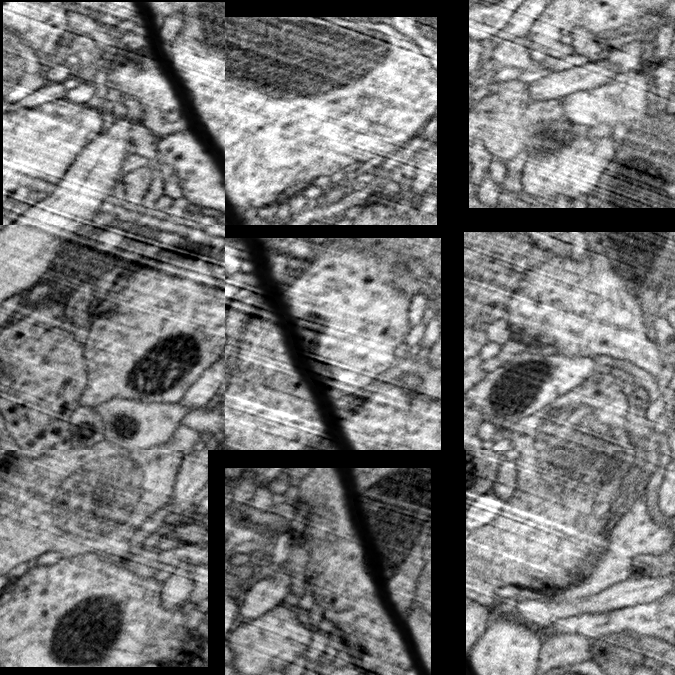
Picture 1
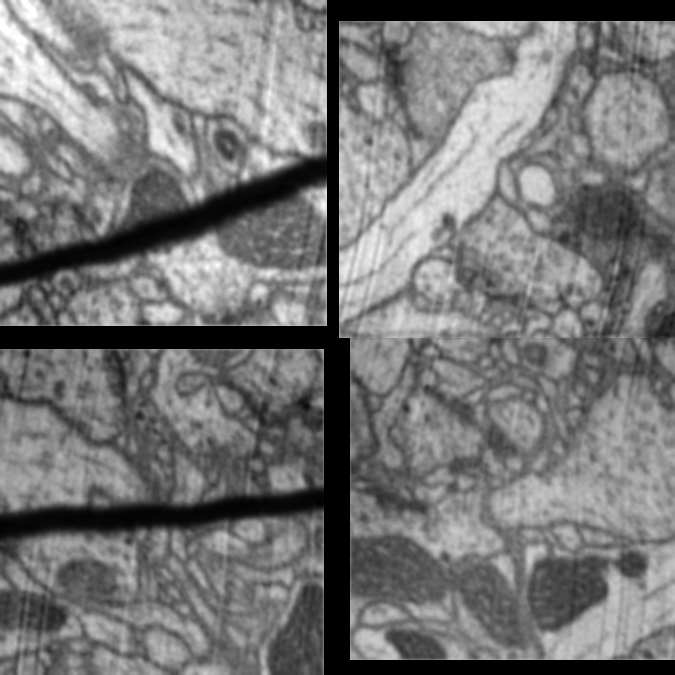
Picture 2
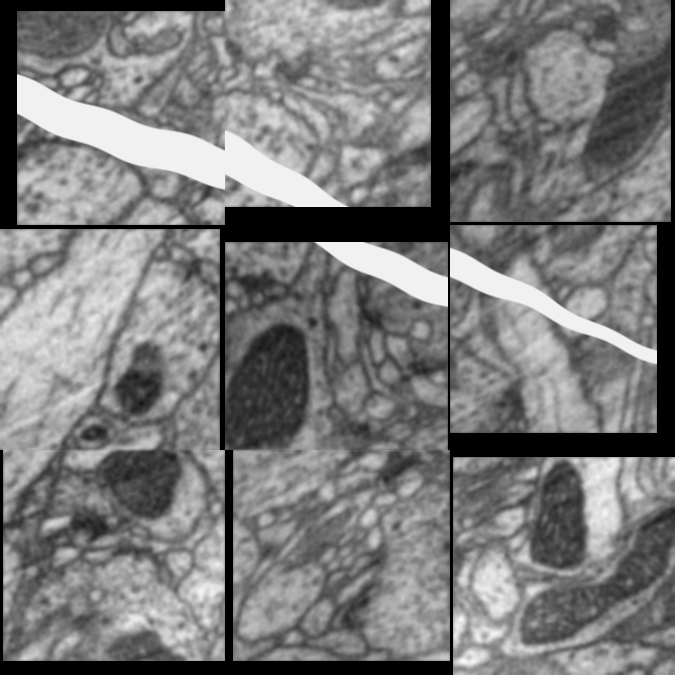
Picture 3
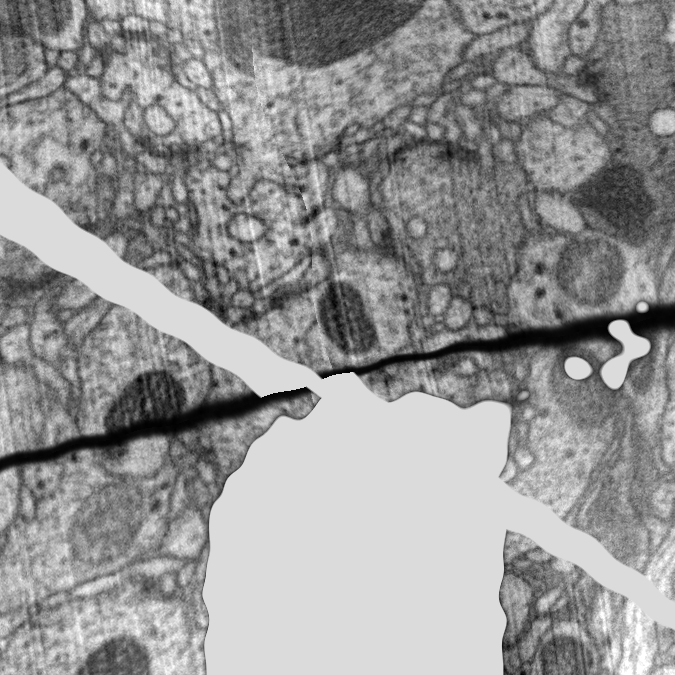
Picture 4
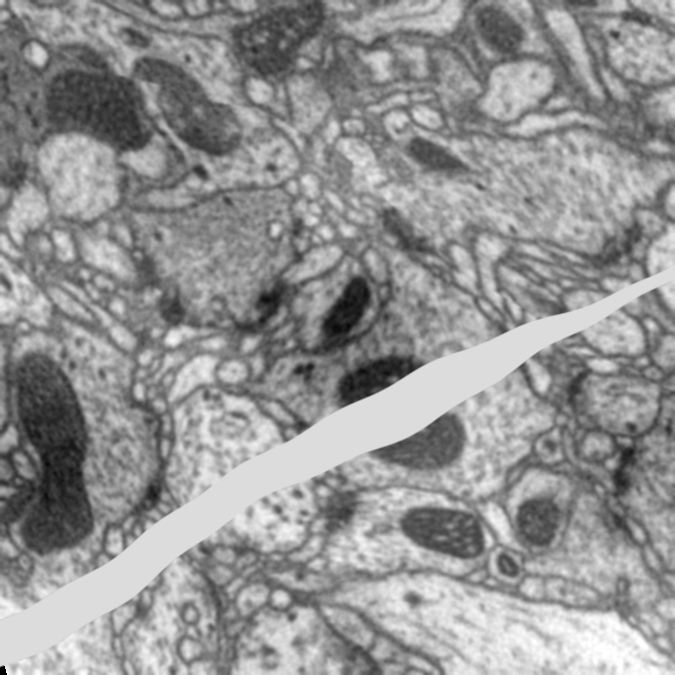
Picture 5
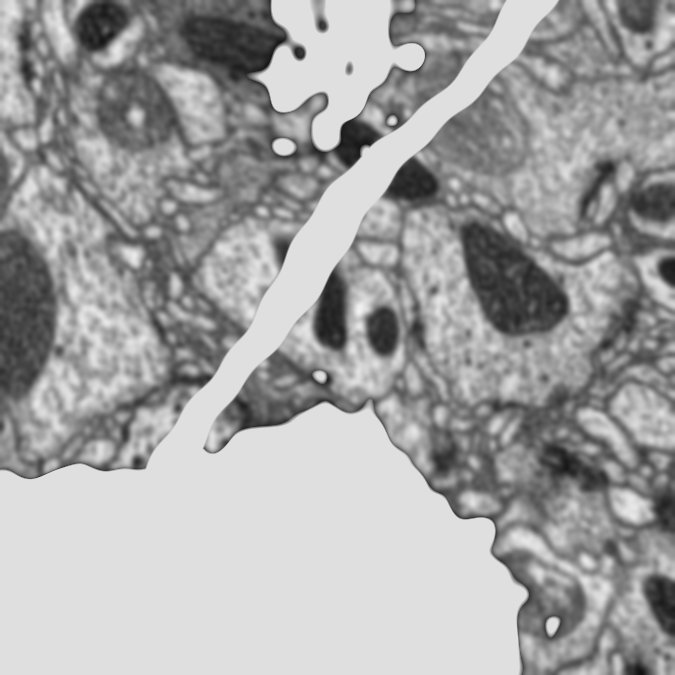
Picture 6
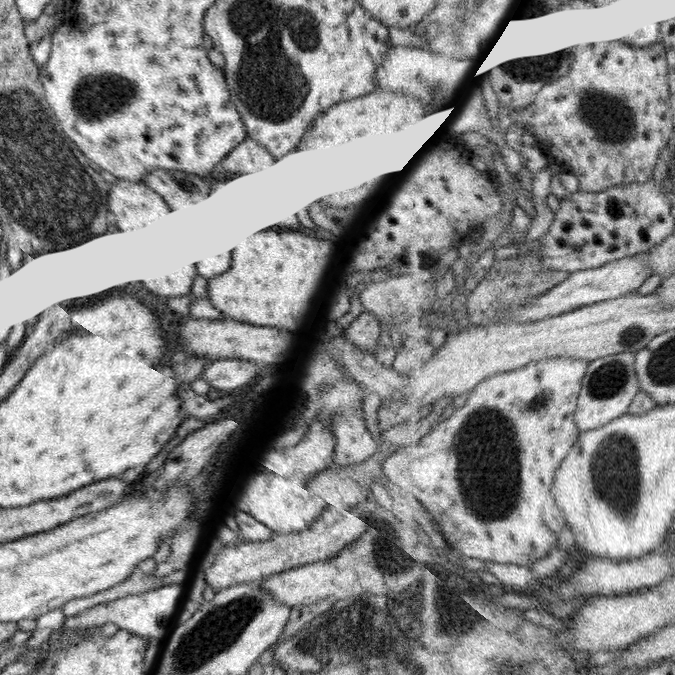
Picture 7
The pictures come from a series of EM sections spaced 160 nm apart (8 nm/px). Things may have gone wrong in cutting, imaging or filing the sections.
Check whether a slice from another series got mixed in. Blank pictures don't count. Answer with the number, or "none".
7

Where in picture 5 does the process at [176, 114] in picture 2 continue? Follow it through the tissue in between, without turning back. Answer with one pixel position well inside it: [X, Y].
[494, 513]

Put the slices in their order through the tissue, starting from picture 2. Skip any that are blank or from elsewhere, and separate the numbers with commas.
2, 3, 5, 4, 1, 6

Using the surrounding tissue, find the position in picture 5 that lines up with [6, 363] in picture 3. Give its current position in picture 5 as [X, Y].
[456, 656]

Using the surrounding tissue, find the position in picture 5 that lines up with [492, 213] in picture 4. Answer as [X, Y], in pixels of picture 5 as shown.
[203, 219]

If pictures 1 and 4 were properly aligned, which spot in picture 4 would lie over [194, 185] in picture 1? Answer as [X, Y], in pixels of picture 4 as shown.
[183, 203]

